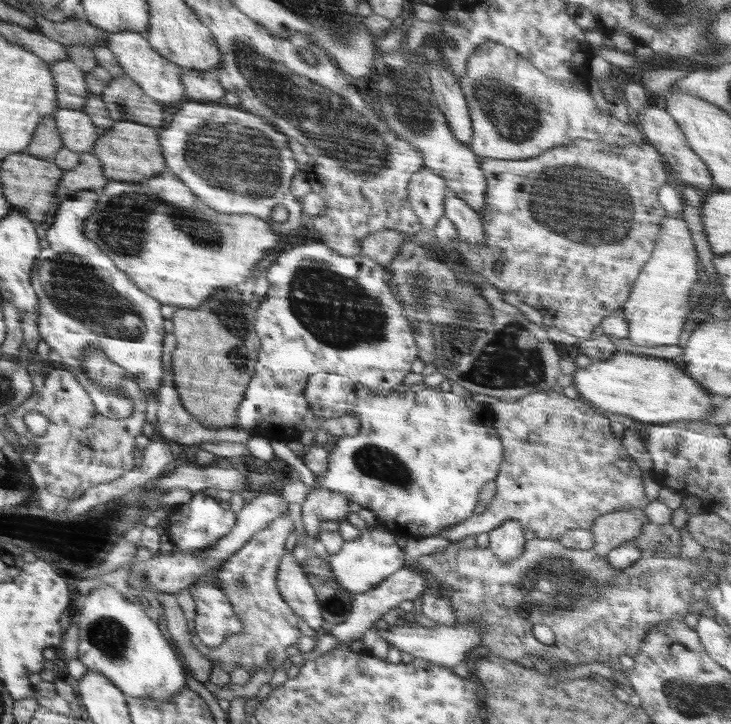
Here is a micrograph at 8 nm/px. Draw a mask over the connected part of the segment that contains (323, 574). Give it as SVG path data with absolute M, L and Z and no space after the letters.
M319 556L307 558L301 568L310 586L314 588L316 598L321 606L322 618L330 624L341 623L346 619L353 603L353 595L342 589L336 582L329 560Z

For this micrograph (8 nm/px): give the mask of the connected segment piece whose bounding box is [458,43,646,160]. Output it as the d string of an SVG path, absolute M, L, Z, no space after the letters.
M490 43L485 49L477 51L476 54L469 59L469 63L467 63L466 76L458 79L460 88L462 89L466 102L468 103L470 119L472 119L472 140L470 140L470 148L478 158L483 157L500 160L534 158L535 156L546 152L548 149L562 145L569 145L578 139L602 141L606 146L609 146L609 148L625 148L626 145L642 145L642 143L646 142L646 139L636 125L632 123L628 124L628 122L625 123L611 114L602 112L597 107L596 101L592 98L589 90L584 86L574 86L572 82L558 82L558 80L548 78L548 76L536 69L524 56L521 56L518 52L515 52L504 45L499 46L499 44Z

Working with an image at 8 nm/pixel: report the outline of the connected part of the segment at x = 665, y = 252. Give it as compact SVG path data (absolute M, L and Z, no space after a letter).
M666 216L660 222L658 244L634 281L630 296L622 308L629 330L627 338L632 344L648 347L678 343L690 312L690 293L699 280L697 258L686 220Z

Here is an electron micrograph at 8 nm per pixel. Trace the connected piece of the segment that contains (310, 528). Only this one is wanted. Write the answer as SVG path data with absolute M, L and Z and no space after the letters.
M322 488L309 489L305 500L301 503L302 522L308 544L314 544L319 540L320 524L323 520L336 521L348 518L349 501L346 494Z

